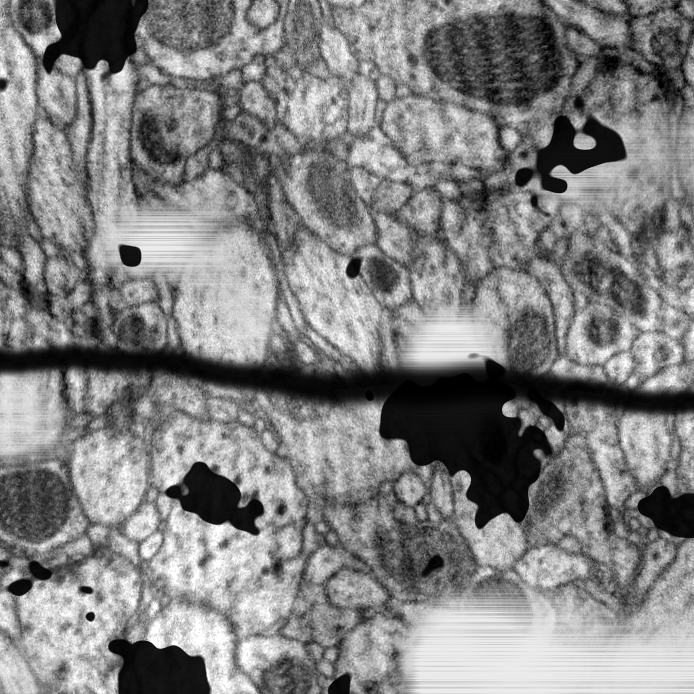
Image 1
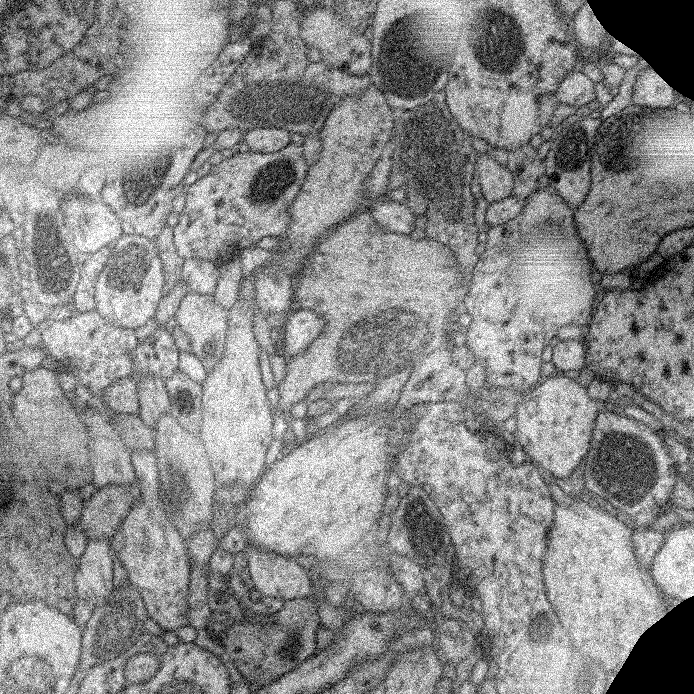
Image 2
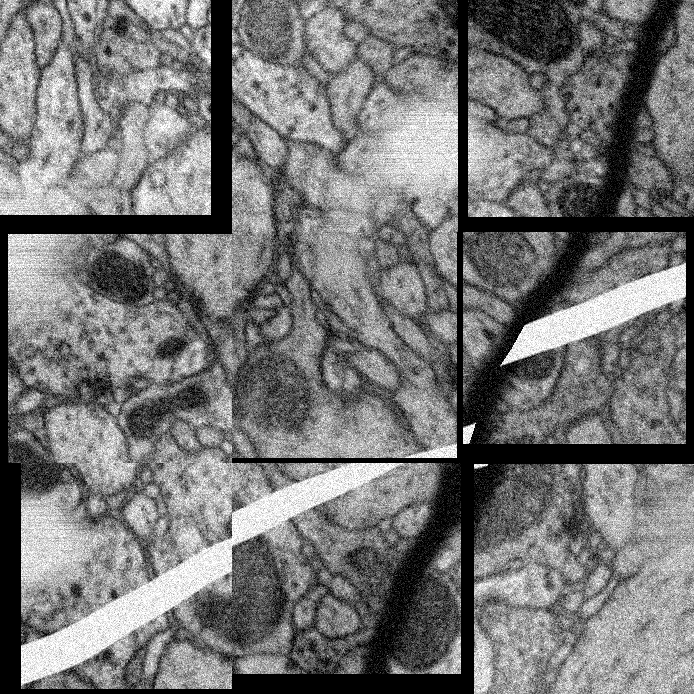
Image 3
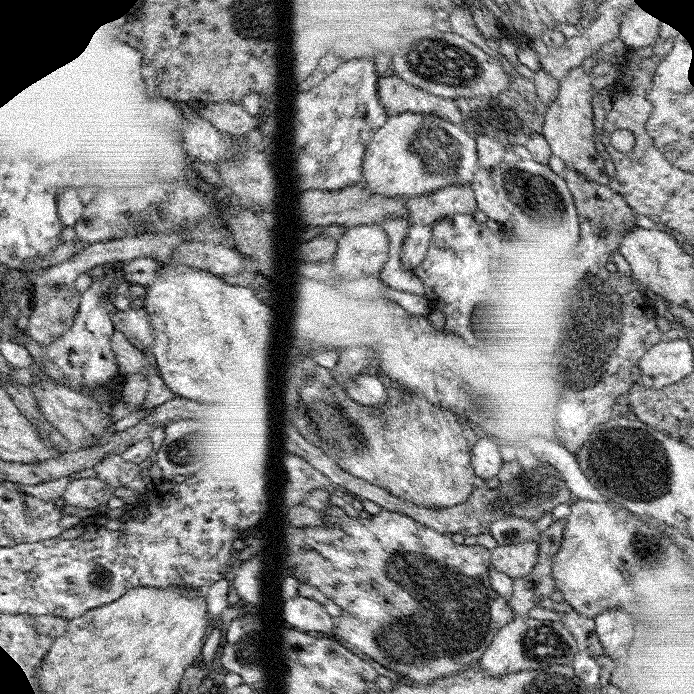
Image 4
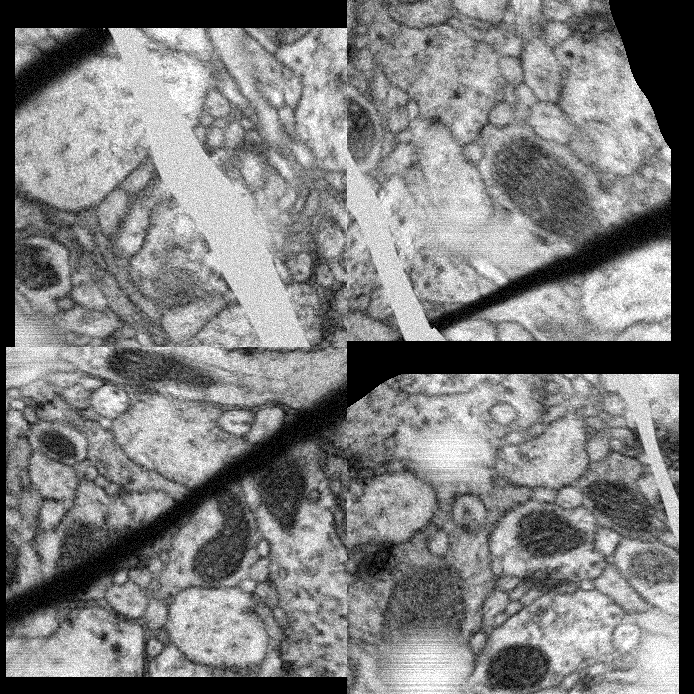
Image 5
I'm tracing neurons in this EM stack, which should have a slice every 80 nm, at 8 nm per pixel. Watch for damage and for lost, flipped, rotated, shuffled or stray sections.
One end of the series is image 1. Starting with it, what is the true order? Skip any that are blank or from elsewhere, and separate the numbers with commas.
1, 2, 3, 4, 5

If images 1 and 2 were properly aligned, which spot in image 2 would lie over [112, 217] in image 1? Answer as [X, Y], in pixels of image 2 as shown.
[379, 631]

